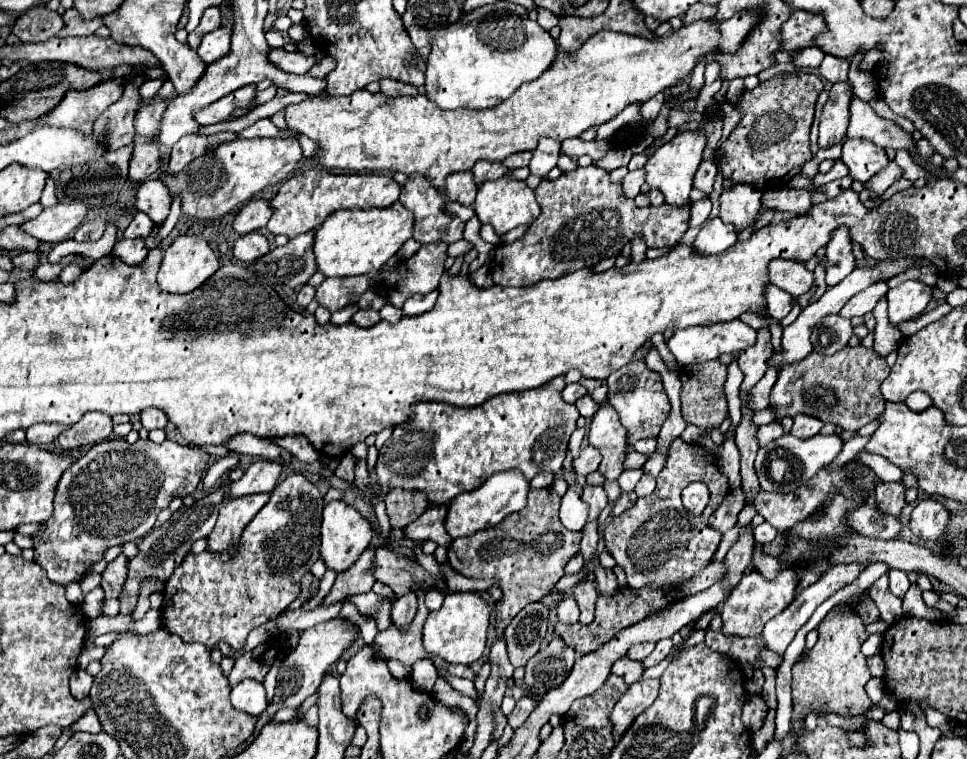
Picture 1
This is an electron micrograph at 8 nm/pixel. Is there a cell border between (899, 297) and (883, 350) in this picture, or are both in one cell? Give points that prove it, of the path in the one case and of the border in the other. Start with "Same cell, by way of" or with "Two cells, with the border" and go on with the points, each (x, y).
Two cells, with the border (886, 296), (888, 301), (887, 317), (889, 323), (892, 323), (895, 327), (898, 327)

